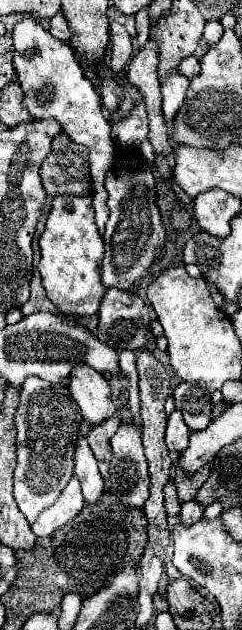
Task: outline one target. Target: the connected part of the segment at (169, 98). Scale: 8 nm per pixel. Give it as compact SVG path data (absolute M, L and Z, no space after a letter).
M176 71L176 73L168 73L168 75L162 79L164 119L166 119L168 123L172 123L176 111L182 107L188 85L190 85L190 81L188 81L184 75L180 75L178 71Z

